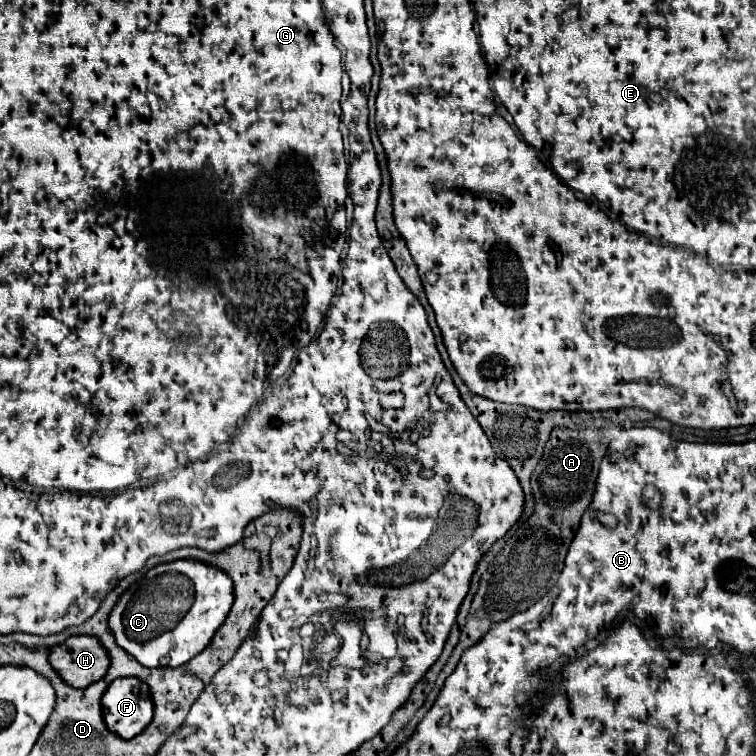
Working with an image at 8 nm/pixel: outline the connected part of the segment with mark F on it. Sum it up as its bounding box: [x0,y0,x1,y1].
[102,678,154,738]

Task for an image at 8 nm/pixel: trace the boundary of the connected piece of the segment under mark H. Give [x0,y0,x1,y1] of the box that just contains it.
[50,636,110,688]

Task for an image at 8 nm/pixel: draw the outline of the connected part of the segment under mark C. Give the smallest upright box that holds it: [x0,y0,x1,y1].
[108,558,234,668]

